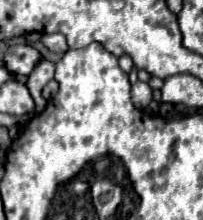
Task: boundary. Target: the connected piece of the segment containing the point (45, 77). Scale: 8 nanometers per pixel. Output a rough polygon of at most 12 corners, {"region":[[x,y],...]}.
{"region":[[40,62],[26,86],[38,104],[42,86],[54,78],[54,64]]}

